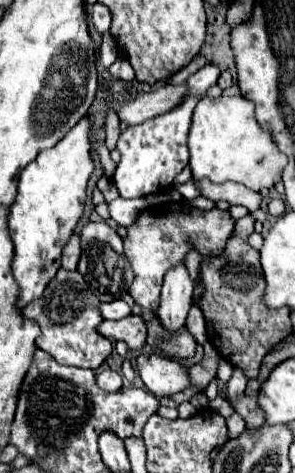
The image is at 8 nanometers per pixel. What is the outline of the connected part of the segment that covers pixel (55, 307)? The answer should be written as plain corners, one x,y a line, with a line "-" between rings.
61,270
57,276
47,284
47,290
43,292
43,298
37,298
35,302
29,302
23,308
23,314
41,326
41,336
37,338
37,348
49,352
59,364
65,366
77,366
77,368
99,368
105,358
111,354
113,344
105,336
97,332
97,326
101,324
99,304
91,290
87,290
85,278
77,270

